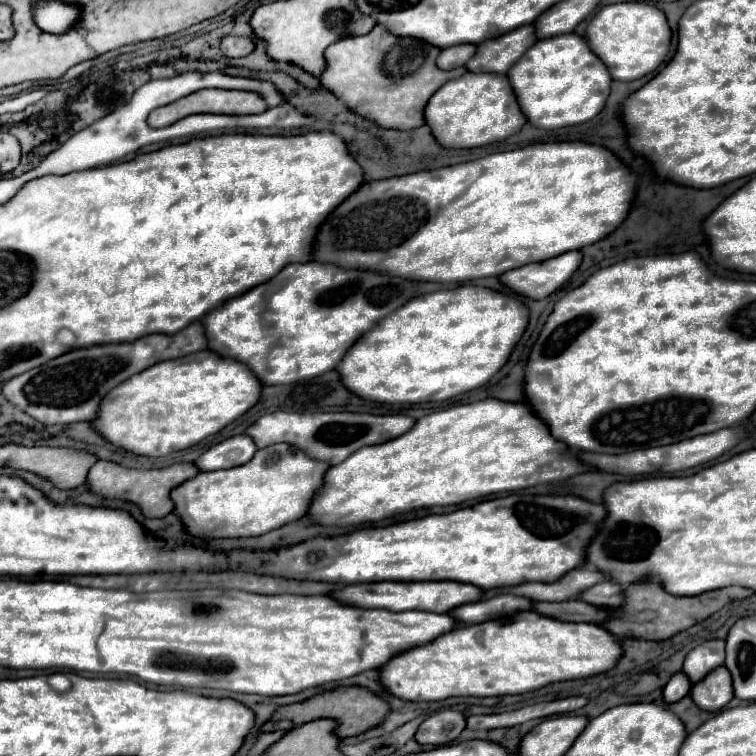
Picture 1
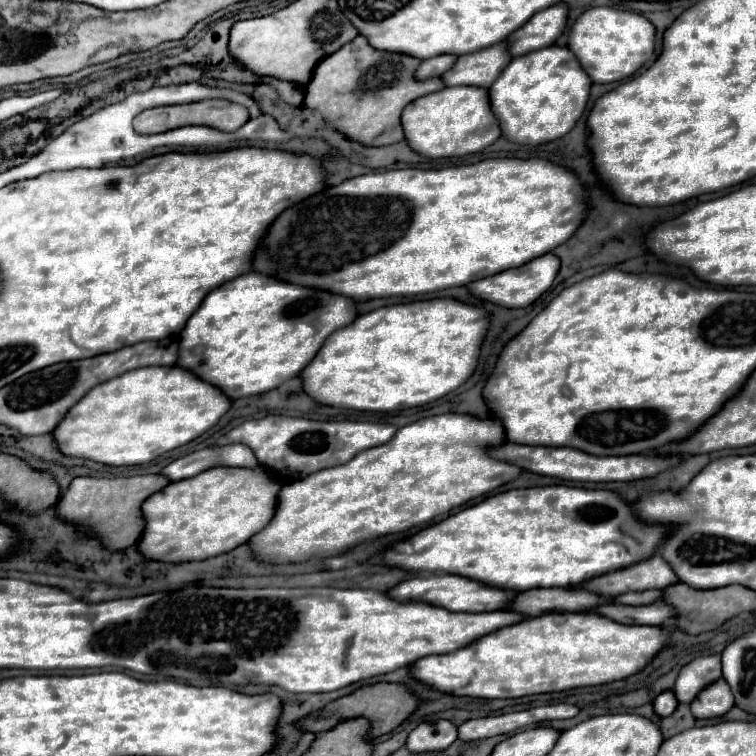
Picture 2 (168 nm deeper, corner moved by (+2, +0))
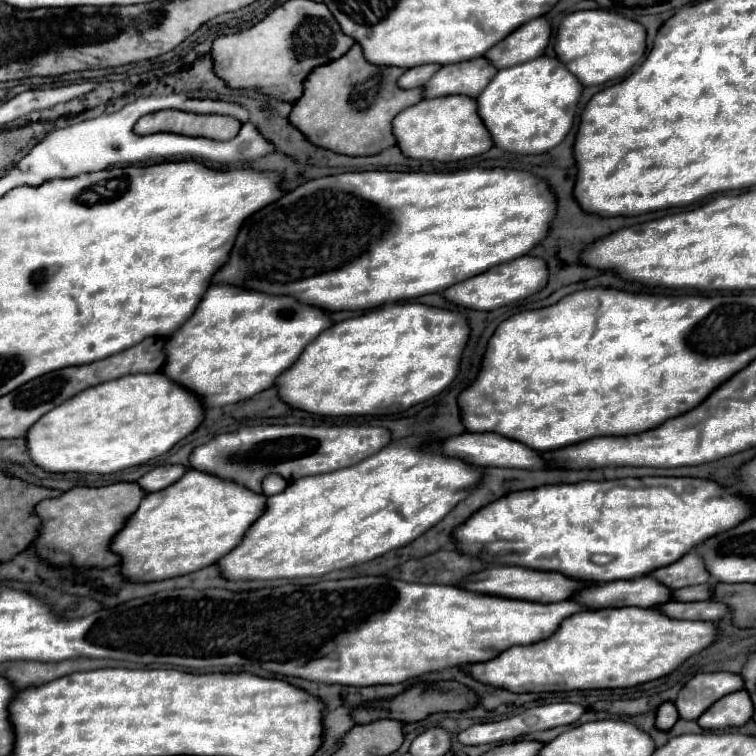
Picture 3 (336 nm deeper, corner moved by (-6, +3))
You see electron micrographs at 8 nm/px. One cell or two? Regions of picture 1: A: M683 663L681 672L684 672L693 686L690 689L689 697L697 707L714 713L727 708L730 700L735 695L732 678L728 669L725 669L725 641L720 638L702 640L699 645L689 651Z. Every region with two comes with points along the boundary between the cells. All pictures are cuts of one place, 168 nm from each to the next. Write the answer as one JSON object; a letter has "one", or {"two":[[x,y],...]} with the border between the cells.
{"A":{"two":[[724,666],[721,665],[714,668],[693,686]]}}

